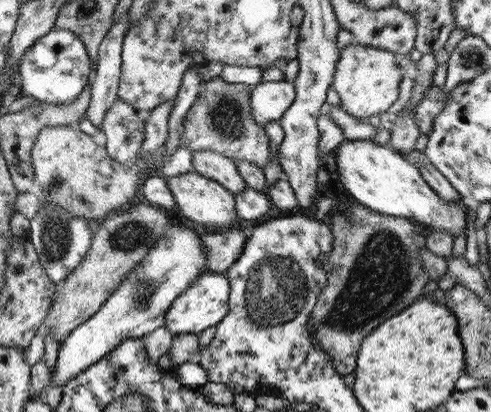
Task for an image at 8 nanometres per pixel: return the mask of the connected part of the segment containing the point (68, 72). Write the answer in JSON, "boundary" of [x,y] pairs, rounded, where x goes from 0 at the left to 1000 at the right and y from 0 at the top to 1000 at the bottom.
{"boundary":[[[108,68],[45,131],[35,167],[39,231],[75,240],[90,252],[143,250],[167,216],[179,211],[183,165],[187,158],[171,107],[145,75]]]}

